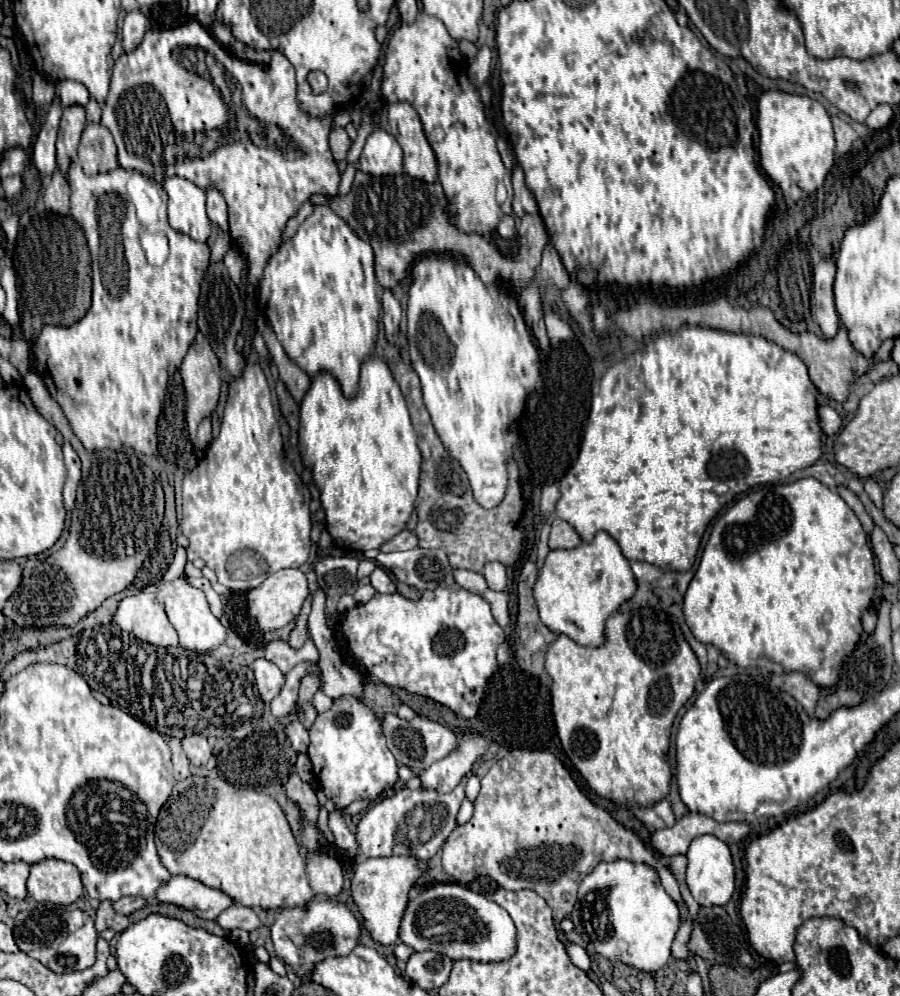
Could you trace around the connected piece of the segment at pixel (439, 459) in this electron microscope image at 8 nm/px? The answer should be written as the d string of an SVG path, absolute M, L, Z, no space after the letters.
M398 356L394 360L394 378L400 384L412 424L418 434L418 446L422 452L422 472L420 472L420 492L416 500L416 512L418 512L418 546L420 548L442 548L446 556L450 558L452 568L462 570L474 570L482 572L488 562L502 562L504 566L510 566L518 560L522 552L522 532L518 530L518 520L522 514L522 490L518 484L518 466L512 458L506 460L508 468L508 490L504 500L492 508L484 510L480 504L476 504L472 496L472 488L468 486L468 478L462 472L460 464L444 450L430 414L422 402L422 390L420 380L412 368L412 364Z

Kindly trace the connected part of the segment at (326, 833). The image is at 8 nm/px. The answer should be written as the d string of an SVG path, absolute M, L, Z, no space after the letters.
M320 808L320 816L318 816L318 828L320 828L322 836L324 836L328 842L332 842L332 840L334 840L332 832L330 832L330 828L328 828L328 810L326 810L326 808Z

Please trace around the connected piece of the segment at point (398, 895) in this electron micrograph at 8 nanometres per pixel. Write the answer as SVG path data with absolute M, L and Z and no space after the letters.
M402 856L366 858L360 864L356 864L350 892L362 914L362 924L370 932L372 940L384 946L398 942L398 926L406 910L408 892L422 874L424 874L424 864L418 864L416 858L412 856L408 858L402 858Z

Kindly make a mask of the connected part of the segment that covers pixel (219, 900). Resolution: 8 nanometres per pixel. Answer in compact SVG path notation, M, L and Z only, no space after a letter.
M172 876L172 880L158 890L156 900L186 908L204 920L216 920L220 912L234 904L228 894L216 888L208 888L188 876Z

